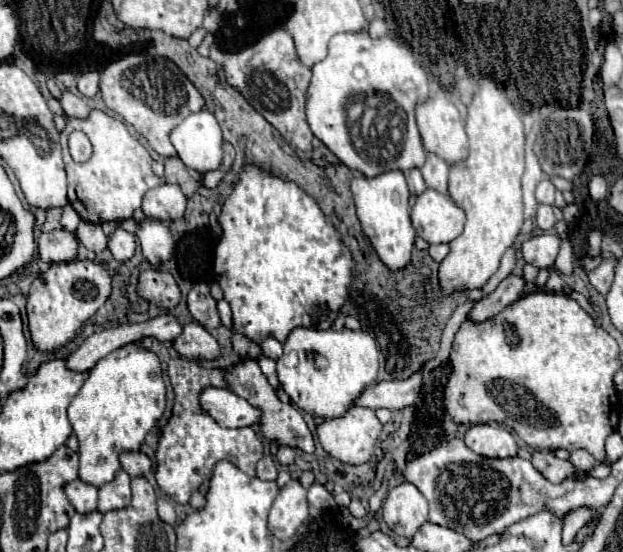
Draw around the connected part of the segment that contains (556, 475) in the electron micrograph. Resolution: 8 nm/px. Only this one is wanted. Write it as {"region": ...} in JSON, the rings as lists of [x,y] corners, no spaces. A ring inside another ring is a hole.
{"region":[[[534,451],[532,453],[532,463],[534,467],[552,483],[562,483],[564,479],[584,479],[586,473],[576,469],[570,461],[562,461],[554,457],[554,453],[544,453],[544,451]]]}

